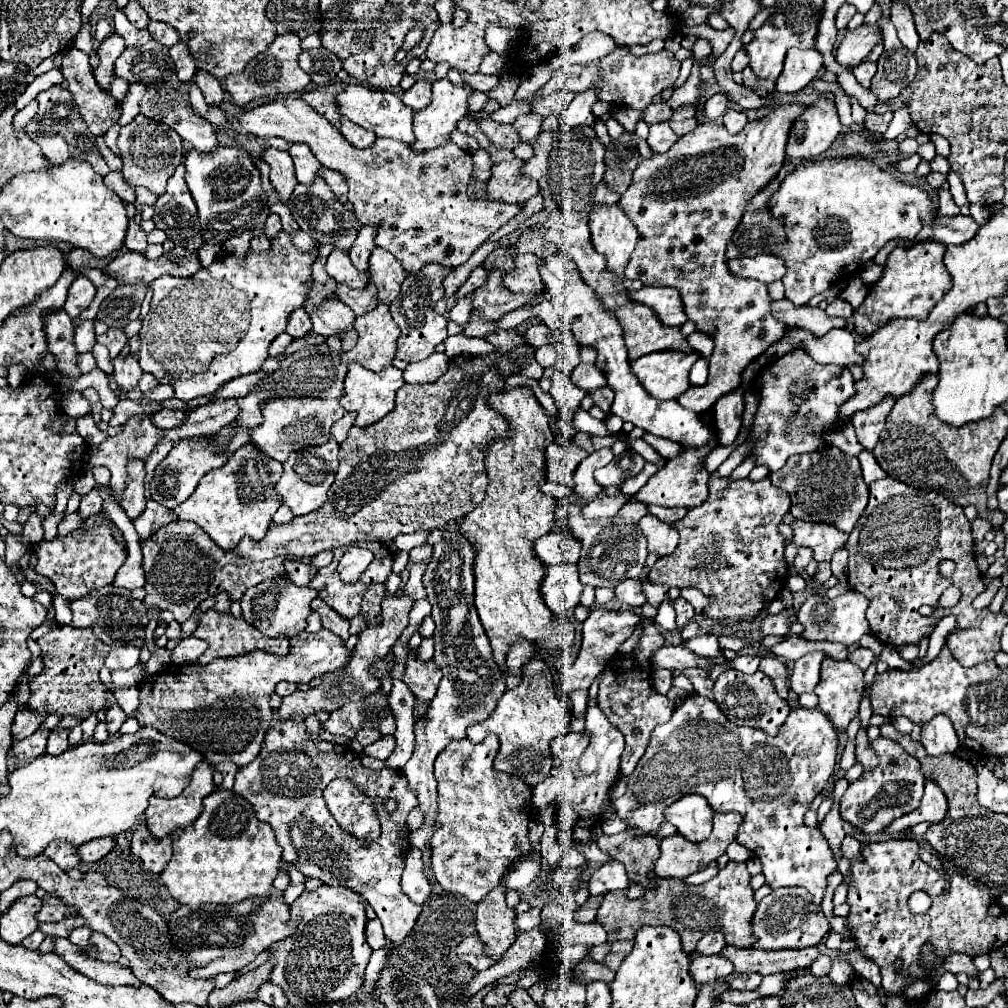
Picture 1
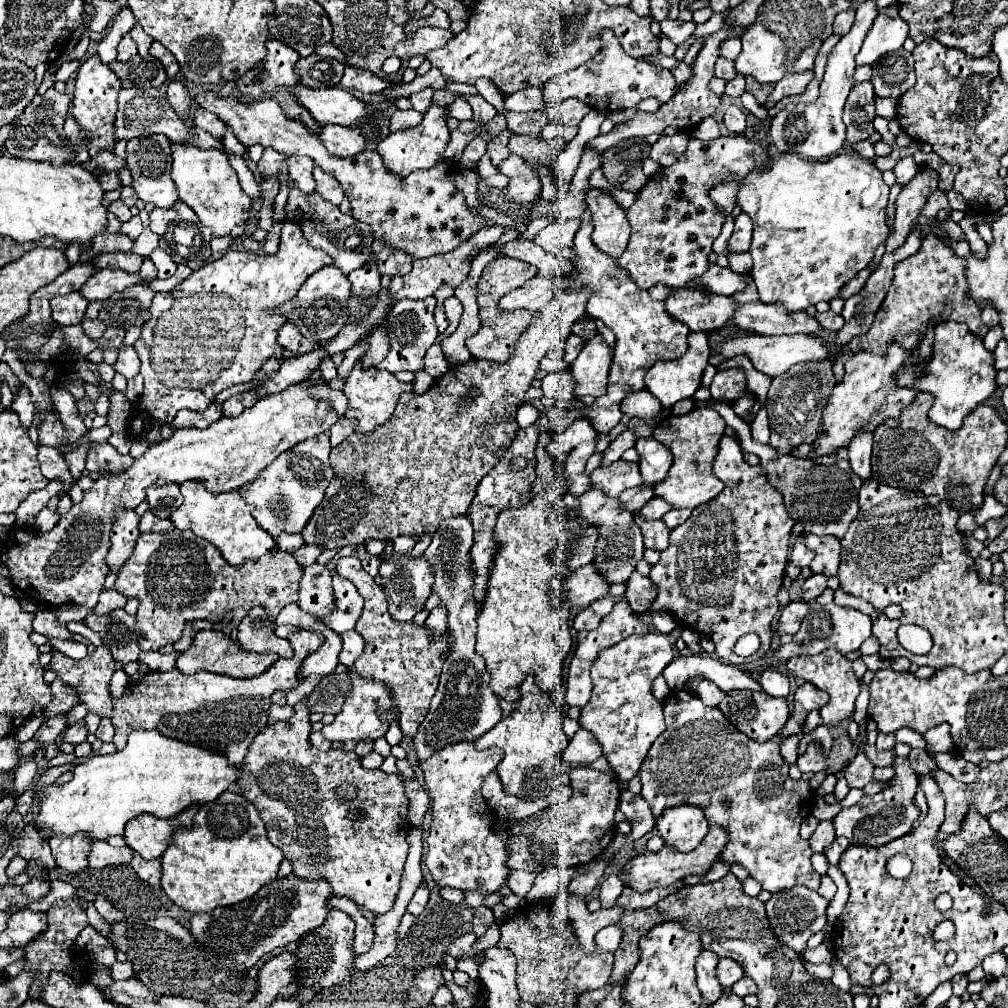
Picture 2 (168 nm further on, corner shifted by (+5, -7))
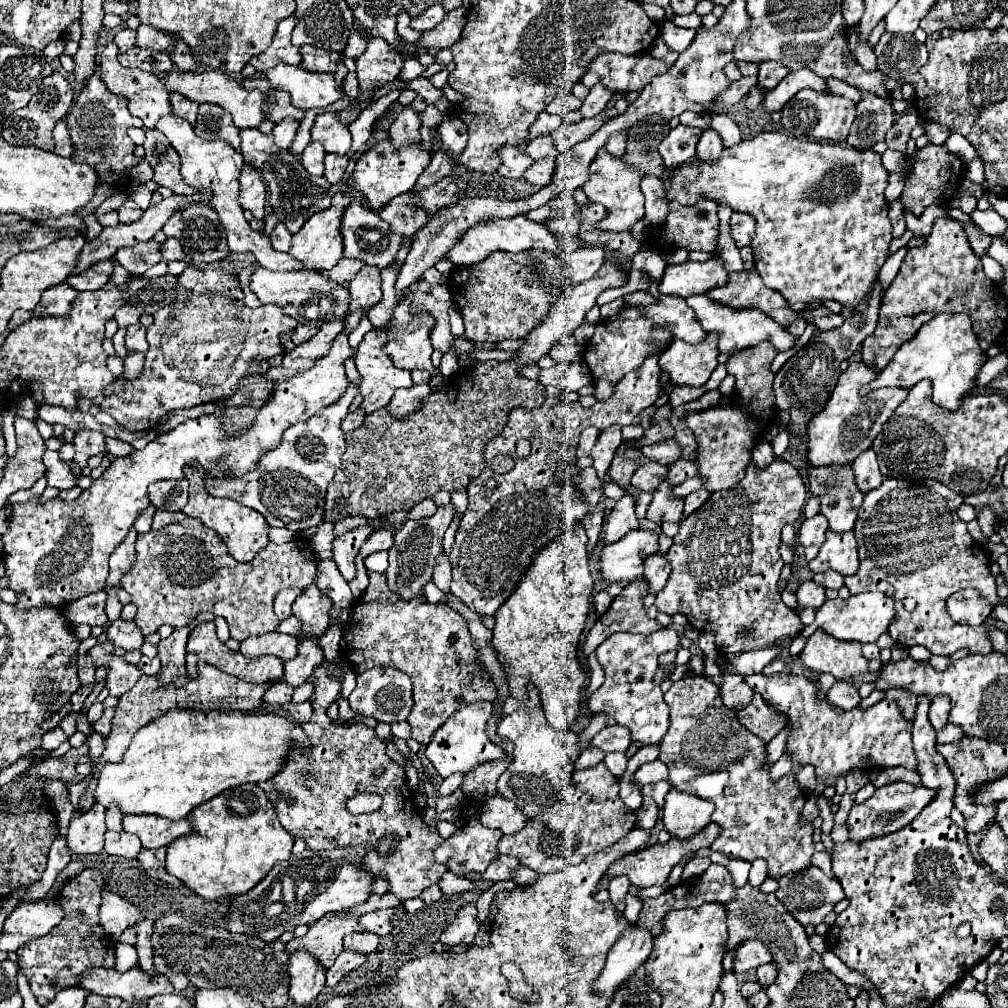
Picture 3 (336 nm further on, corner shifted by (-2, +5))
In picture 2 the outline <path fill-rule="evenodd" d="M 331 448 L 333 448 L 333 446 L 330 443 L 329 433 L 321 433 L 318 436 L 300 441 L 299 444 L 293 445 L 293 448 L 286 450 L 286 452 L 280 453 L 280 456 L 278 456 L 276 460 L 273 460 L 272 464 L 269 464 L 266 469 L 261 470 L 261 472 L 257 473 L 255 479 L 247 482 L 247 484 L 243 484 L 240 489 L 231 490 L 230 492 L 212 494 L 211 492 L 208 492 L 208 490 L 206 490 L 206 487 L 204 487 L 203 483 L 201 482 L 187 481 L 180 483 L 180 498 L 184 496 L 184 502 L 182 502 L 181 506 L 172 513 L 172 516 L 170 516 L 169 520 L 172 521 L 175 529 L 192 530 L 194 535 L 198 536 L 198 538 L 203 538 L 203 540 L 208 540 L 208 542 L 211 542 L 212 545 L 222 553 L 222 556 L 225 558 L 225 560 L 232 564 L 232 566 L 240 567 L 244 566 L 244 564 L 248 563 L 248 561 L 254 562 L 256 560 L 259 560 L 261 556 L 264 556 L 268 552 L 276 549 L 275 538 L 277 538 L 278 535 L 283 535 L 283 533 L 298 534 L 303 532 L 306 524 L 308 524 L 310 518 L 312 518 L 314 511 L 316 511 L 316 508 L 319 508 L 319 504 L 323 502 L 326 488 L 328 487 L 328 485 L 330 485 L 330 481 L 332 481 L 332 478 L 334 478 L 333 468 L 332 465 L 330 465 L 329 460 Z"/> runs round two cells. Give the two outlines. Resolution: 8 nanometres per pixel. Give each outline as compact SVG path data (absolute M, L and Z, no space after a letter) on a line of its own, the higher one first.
M321 433L293 445L293 448L280 453L266 469L257 473L255 479L243 484L239 495L245 504L251 507L253 520L263 528L268 535L277 538L278 535L298 534L303 532L310 518L323 502L325 491L334 478L330 465L329 433Z
M187 481L179 484L179 491L180 498L184 496L184 502L172 513L169 519L172 521L172 524L174 524L175 529L192 530L198 538L208 540L208 542L211 542L212 545L222 553L225 560L232 564L232 566L244 566L248 561L254 562L259 560L261 556L276 549L275 538L268 535L268 532L265 532L265 530L260 528L259 524L253 520L251 507L245 504L244 499L239 495L239 489L220 494L212 494L206 490L203 483Z

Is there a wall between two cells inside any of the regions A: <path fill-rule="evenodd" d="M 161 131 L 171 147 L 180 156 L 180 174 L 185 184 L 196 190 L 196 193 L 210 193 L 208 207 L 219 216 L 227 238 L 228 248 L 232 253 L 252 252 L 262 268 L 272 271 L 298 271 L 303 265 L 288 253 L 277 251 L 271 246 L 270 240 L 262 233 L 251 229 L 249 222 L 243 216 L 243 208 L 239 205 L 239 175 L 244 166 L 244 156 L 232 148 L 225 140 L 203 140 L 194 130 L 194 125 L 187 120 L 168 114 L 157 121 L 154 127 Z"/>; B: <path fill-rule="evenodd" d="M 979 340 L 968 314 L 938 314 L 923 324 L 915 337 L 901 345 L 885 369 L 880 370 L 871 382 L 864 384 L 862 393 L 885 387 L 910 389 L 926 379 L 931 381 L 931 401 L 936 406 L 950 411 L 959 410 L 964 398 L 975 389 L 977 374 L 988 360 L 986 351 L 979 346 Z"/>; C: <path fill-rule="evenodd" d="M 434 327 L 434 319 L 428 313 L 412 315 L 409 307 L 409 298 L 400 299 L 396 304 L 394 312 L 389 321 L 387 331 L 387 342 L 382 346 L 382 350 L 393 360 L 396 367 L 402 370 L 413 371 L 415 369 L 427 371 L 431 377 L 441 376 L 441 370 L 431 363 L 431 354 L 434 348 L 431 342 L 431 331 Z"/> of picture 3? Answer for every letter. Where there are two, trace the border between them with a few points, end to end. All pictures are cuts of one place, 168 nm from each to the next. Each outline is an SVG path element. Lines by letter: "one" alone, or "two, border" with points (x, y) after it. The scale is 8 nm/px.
A: one
B: one
C: one

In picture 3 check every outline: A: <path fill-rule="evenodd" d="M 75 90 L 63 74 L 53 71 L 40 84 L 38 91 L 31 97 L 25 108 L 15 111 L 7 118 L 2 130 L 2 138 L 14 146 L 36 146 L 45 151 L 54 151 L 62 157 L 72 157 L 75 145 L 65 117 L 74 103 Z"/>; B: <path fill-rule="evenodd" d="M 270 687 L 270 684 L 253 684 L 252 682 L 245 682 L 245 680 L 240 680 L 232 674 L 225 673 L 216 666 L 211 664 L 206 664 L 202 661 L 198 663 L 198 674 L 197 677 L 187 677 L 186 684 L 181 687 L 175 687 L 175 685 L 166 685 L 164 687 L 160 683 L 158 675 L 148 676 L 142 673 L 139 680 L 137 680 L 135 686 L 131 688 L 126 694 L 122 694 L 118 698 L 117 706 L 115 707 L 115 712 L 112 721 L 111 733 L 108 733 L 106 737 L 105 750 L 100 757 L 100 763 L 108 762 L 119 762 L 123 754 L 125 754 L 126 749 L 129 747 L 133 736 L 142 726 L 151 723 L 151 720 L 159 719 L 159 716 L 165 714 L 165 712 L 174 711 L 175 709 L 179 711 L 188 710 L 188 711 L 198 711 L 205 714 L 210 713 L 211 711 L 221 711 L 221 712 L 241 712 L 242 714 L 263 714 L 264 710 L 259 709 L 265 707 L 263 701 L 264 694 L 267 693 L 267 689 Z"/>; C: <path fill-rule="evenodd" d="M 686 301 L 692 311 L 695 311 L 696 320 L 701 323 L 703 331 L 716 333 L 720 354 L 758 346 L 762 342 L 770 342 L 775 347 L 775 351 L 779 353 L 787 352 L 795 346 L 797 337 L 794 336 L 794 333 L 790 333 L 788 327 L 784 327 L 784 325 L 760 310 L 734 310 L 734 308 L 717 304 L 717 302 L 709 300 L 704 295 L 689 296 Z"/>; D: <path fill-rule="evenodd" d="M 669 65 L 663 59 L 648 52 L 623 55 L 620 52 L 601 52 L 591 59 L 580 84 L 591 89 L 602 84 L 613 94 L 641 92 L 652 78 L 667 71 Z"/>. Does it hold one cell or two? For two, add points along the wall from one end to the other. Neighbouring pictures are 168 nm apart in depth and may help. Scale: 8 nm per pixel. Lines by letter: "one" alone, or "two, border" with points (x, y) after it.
A: two, border (64, 118), (61, 118), (52, 130), (54, 151)
B: one
C: one
D: one

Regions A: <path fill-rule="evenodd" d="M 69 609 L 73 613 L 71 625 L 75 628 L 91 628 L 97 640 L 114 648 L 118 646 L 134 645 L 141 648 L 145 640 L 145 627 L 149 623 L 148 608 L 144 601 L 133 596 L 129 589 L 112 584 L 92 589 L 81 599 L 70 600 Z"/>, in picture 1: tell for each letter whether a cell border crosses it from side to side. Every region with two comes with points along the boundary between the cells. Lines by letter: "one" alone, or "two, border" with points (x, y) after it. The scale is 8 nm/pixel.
A: one

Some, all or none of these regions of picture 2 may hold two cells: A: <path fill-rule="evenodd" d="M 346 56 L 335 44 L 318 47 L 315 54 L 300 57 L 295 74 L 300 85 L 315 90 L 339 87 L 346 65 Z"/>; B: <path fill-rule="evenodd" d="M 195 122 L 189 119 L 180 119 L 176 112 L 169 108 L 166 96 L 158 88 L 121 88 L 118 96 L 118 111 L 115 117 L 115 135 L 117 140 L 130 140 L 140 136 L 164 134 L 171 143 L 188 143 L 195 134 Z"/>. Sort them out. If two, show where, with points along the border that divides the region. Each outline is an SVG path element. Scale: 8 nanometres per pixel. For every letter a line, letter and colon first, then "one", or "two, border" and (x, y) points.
A: two, border (315, 53), (335, 59), (344, 67)
B: one

